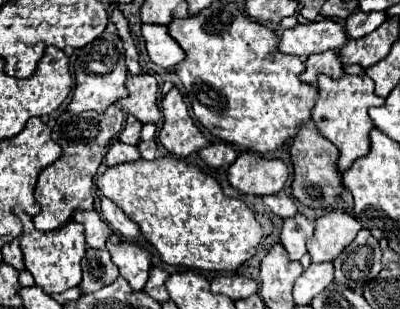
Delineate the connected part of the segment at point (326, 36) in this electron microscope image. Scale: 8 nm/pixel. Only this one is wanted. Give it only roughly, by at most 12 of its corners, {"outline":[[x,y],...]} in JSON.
{"outline":[[331,19],[283,31],[279,51],[309,57],[347,43]]}

